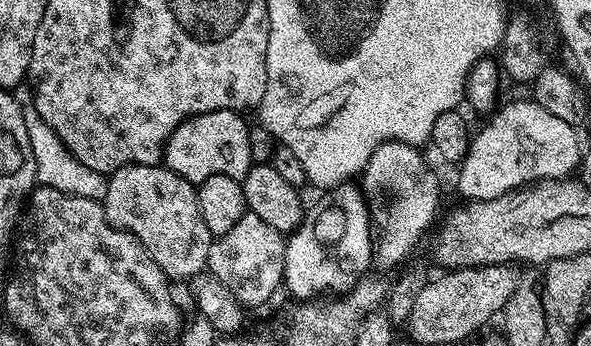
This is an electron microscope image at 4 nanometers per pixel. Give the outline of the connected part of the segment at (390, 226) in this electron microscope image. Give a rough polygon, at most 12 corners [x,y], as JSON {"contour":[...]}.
{"contour":[[385,142],[360,189],[372,262],[400,265],[435,225],[438,178],[419,147]]}

